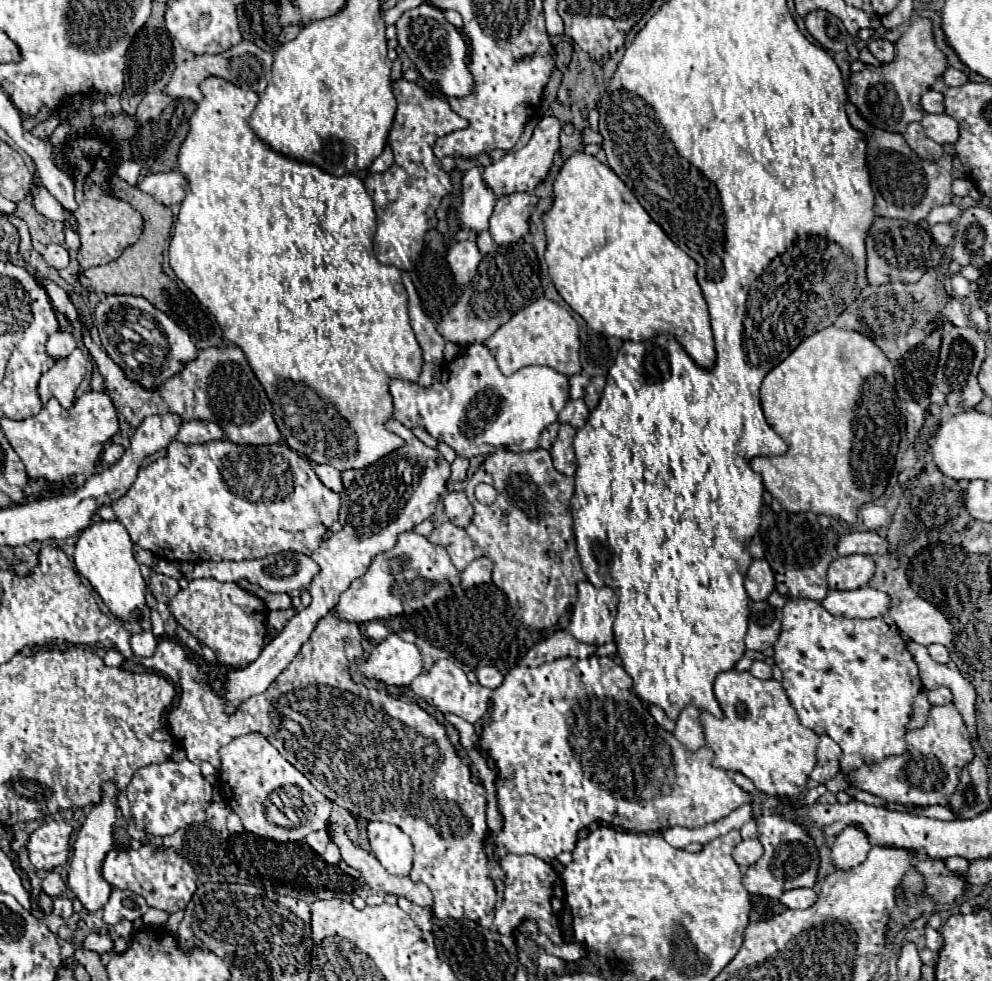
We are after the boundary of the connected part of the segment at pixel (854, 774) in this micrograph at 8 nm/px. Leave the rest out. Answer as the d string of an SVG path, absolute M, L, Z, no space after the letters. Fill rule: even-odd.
M953 703L933 705L925 725L921 729L905 733L905 743L907 751L903 755L891 755L879 763L863 763L859 769L845 773L845 781L889 803L919 807L947 805L959 783L961 769L975 757L971 747L971 735L957 707Z

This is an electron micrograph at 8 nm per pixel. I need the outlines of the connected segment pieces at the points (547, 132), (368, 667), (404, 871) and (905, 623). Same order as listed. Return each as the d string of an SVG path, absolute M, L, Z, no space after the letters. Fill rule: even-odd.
M543 117L535 127L533 137L529 139L529 143L523 149L509 151L501 161L491 163L489 167L483 169L483 177L485 177L487 185L499 197L515 193L515 191L533 191L549 175L549 169L553 165L553 157L559 151L559 133L561 133L559 119L557 117Z
M391 633L385 641L373 647L365 661L357 665L359 675L387 685L409 685L421 671L423 659L413 643L403 641L399 635Z
M381 821L369 823L367 833L371 841L371 851L381 865L391 875L409 875L413 863L413 845L405 833L397 829L397 825Z
M918 594L913 599L893 605L889 609L889 617L895 621L901 633L919 645L949 645L955 637L947 617Z

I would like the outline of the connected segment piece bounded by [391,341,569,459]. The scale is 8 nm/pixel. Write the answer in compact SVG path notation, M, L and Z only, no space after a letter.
M475 341L465 349L465 353L457 355L453 361L445 365L445 371L441 373L441 379L435 381L431 387L419 387L417 383L407 383L401 379L391 381L391 395L393 395L393 419L401 421L405 427L421 426L435 439L445 441L455 449L457 455L463 455L467 459L479 455L479 447L483 443L493 447L505 447L511 451L531 451L539 447L539 435L541 431L557 421L559 411L565 407L569 399L569 381L565 375L555 371L553 367L523 367L517 373L505 377L497 361L491 353L491 349L483 341Z

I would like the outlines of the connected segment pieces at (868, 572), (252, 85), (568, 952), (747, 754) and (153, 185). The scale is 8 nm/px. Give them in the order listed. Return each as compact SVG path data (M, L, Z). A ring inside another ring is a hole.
M847 555L839 557L829 565L827 583L829 589L853 591L871 581L875 573L875 563L869 555Z
M241 41L239 45L223 51L223 53L217 53L217 55L197 55L193 61L185 61L181 63L171 81L167 83L165 87L165 93L171 95L171 97L185 97L185 99L191 99L195 103L199 103L203 99L203 93L199 89L201 81L205 81L207 77L215 75L215 77L221 77L241 89L249 89L249 91L255 91L255 93L263 93L265 87L267 87L267 79L271 75L271 65L273 65L273 55L259 49L253 41Z
M547 939L547 953L555 955L563 961L577 961L585 955L585 949L579 943L565 943L563 947L555 947L549 939Z
M725 671L715 679L715 697L725 719L715 719L701 711L705 739L715 753L713 765L743 773L767 795L799 797L817 763L819 735L801 725L781 683L775 679L761 681L747 671Z
M179 171L169 173L149 173L141 183L139 189L153 195L163 205L171 207L181 203L187 193L187 179Z

